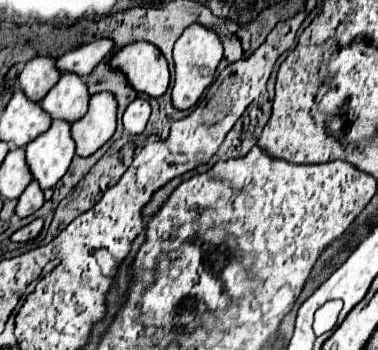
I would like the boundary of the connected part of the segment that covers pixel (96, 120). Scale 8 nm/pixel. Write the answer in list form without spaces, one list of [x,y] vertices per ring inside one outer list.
[[[112,93],[90,97],[88,113],[72,125],[72,139],[78,157],[96,153],[116,131],[116,99]]]

